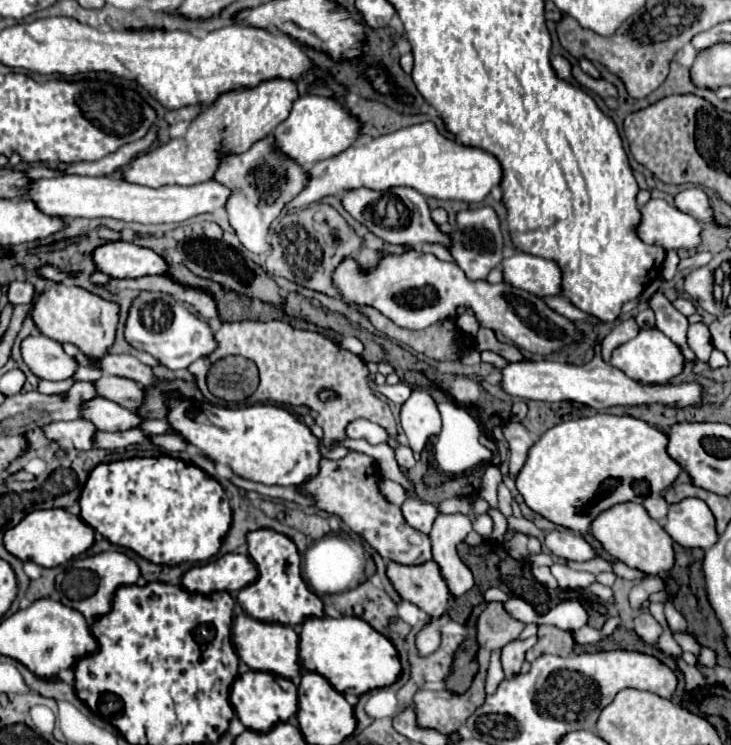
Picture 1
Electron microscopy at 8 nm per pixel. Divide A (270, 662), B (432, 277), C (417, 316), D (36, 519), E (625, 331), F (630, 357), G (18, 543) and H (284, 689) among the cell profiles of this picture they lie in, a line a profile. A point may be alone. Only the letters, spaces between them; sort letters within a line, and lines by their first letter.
A
B C
D G
E
F
H

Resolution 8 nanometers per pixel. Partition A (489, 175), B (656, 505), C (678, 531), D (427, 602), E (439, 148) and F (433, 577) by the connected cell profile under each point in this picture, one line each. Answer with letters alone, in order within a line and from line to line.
A E
B
C
D F

